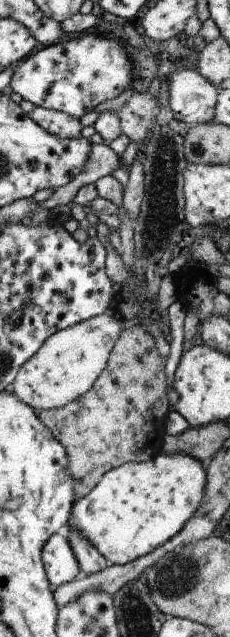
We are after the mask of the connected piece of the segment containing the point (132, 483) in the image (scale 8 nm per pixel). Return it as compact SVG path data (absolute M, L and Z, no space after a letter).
M163 451L142 462L107 470L85 497L72 504L69 529L80 533L113 564L126 564L169 541L202 501L206 471L198 459Z

